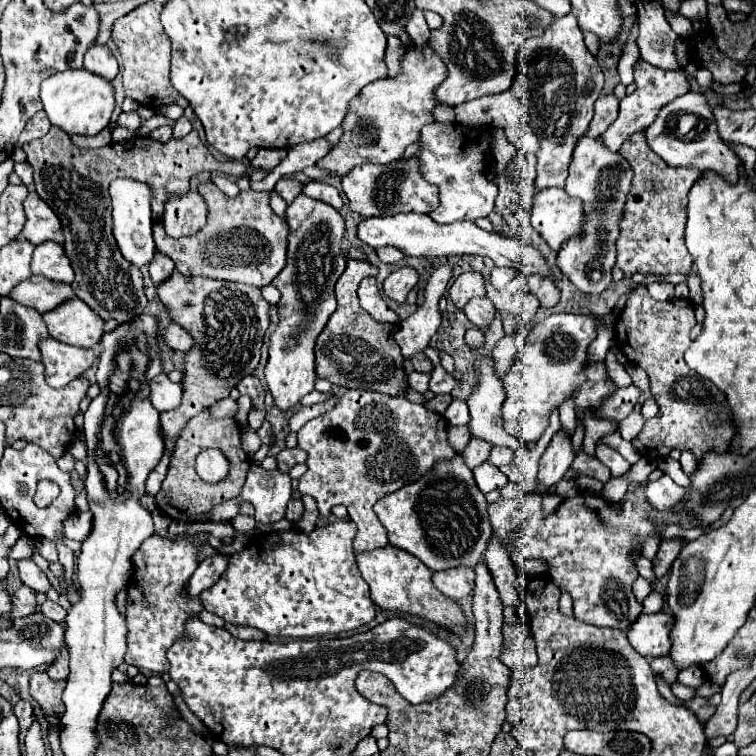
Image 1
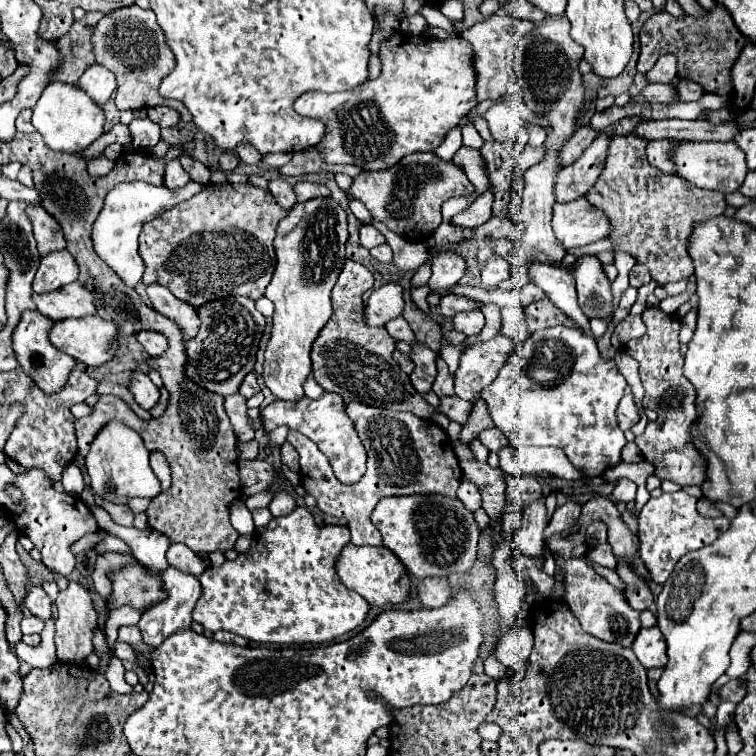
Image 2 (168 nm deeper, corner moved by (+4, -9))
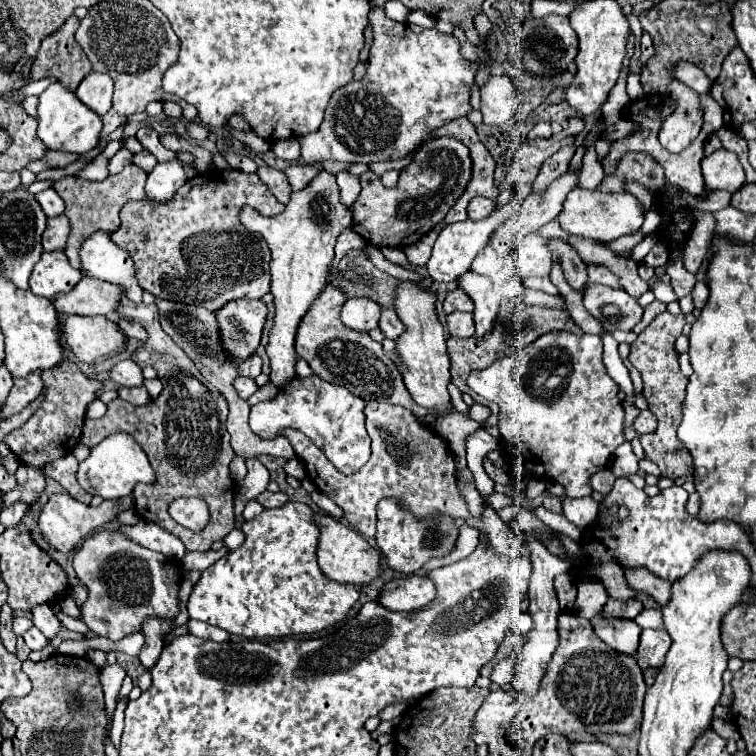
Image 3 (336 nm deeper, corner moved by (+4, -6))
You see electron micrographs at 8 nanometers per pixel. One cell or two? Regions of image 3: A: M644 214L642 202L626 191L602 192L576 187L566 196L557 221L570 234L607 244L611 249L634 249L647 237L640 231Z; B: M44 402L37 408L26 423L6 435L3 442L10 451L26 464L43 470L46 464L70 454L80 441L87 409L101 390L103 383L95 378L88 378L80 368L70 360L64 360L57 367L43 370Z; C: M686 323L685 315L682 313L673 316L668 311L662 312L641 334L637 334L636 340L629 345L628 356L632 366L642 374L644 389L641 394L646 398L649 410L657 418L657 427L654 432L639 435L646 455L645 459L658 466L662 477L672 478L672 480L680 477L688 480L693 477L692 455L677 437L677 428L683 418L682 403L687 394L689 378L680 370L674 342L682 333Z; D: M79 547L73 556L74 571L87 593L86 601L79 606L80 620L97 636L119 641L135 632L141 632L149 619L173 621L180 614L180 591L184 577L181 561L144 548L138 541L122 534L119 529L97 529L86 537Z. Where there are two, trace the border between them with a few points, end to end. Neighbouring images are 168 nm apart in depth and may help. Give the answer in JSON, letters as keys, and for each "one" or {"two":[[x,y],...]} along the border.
{"A":{"two":[[639,230],[617,237],[608,244]]},"B":"one","C":"one","D":"one"}

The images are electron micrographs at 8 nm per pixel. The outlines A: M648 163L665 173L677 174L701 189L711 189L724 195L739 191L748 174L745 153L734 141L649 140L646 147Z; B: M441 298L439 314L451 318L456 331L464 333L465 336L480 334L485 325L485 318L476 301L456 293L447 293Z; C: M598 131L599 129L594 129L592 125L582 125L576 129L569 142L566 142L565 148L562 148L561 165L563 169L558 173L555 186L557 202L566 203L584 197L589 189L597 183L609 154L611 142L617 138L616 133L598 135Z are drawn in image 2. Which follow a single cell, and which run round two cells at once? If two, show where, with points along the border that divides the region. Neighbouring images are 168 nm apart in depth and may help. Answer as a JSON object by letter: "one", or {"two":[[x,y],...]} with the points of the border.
{"A":{"two":[[674,141],[668,157],[676,173]]},"B":{"two":[[479,308],[460,311],[451,318]]},"C":{"two":[[598,135],[577,158],[563,167]]}}

